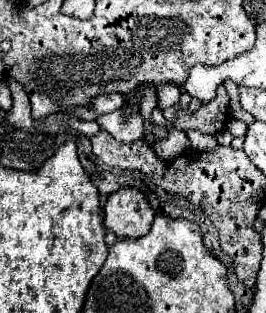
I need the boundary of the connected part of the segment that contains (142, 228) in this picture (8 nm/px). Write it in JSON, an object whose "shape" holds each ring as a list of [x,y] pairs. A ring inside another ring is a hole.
{"shape":[[[130,186],[112,192],[104,206],[104,226],[120,238],[144,236],[150,230],[154,216],[156,212],[146,196]]]}

